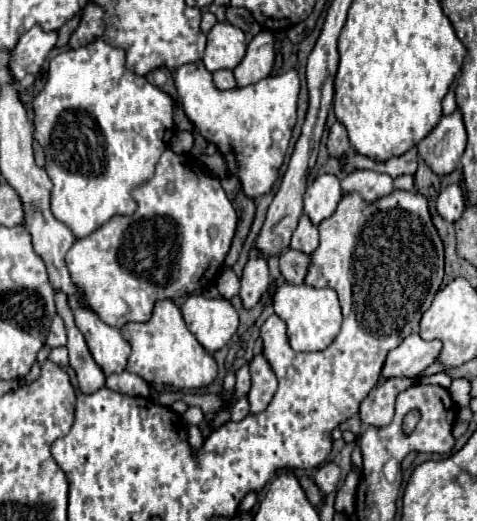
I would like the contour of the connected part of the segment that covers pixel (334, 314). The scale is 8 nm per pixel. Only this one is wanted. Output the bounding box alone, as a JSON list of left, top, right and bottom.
[272,283,342,351]

